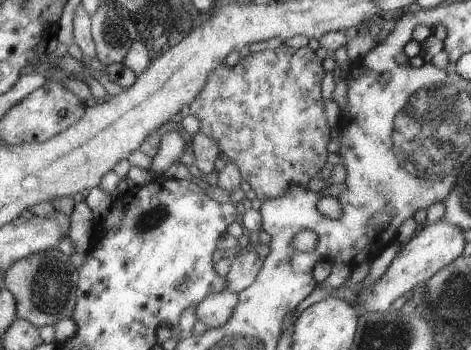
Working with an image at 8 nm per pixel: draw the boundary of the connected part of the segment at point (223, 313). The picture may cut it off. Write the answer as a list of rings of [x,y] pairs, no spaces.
[[[227,290],[214,293],[195,306],[195,315],[208,328],[219,327],[229,320],[237,302],[237,293]]]

